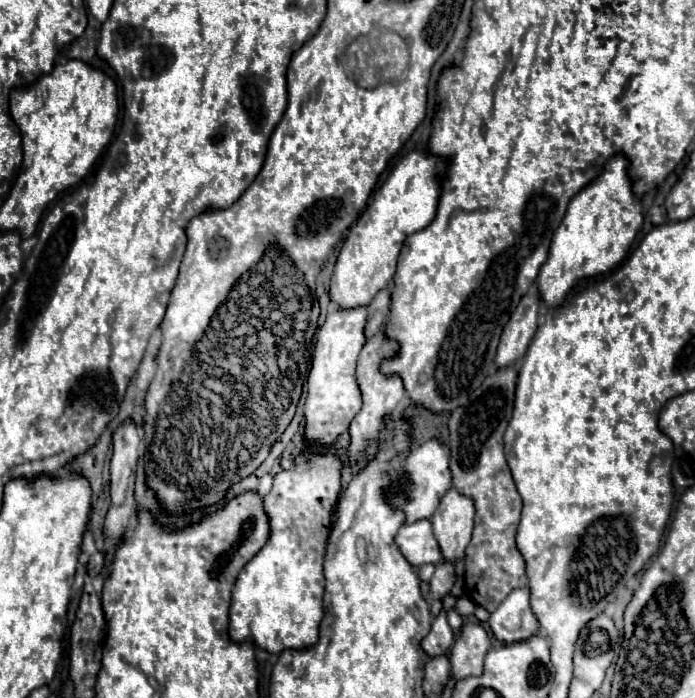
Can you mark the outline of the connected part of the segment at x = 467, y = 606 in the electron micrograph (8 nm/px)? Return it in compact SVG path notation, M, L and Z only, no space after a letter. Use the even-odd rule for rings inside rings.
M459 597L455 609L457 609L457 613L459 613L461 617L469 617L469 615L473 615L473 611L475 611L475 603L473 603L469 597Z

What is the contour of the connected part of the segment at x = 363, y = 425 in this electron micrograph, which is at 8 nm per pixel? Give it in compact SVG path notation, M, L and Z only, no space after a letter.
M381 329L377 335L373 335L371 339L367 339L361 355L359 355L359 361L357 361L357 381L359 381L359 387L361 387L361 393L363 393L363 407L361 411L355 415L351 427L349 427L349 433L351 433L351 447L349 447L349 453L351 453L351 459L357 461L361 459L363 455L363 449L365 445L379 437L383 433L383 425L385 425L385 415L387 413L393 413L393 409L397 409L405 389L403 389L403 381L399 379L399 375L385 375L379 371L381 363L385 359L393 359L397 357L399 353L399 343L389 339L385 335L385 329Z

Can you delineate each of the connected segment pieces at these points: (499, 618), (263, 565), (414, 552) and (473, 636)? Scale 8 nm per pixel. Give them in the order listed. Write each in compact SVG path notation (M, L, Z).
M515 589L507 599L491 613L489 627L493 635L503 643L515 643L533 637L539 631L539 621L535 619L529 605L529 589Z
M303 447L293 459L293 467L275 475L273 489L263 497L265 513L269 517L269 539L263 549L239 571L231 593L229 637L233 641L251 641L271 653L281 653L283 649L303 649L317 643L319 623L323 619L323 559L331 533L331 517L341 493L341 469L343 461L333 447L323 451Z
M419 519L411 525L403 525L395 537L401 553L413 567L421 567L425 563L439 563L443 559L439 543L433 535L431 519Z
M481 623L463 625L451 649L453 677L465 679L467 675L481 675L483 661L485 661L489 647L491 647L491 639Z

